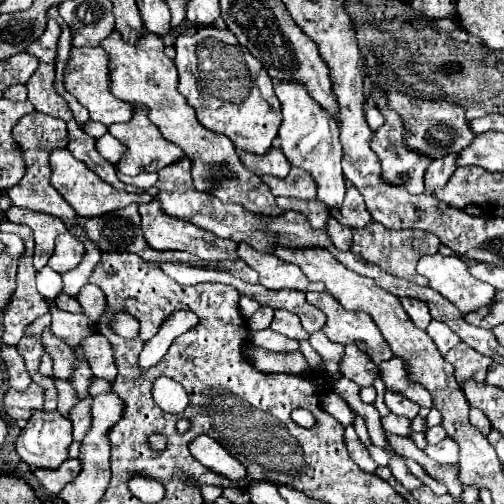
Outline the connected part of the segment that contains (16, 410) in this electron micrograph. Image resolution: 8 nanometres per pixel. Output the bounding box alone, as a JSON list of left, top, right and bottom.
[4,384,44,422]

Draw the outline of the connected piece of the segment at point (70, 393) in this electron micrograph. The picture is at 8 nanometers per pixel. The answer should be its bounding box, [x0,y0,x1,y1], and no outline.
[56,380,80,416]

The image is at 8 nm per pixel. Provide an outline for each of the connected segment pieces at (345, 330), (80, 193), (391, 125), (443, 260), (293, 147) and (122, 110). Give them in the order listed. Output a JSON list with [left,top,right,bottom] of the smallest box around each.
[[306,292,392,364],[50,148,152,218],[372,112,432,194],[418,252,496,314],[276,82,346,208],[64,48,134,126]]

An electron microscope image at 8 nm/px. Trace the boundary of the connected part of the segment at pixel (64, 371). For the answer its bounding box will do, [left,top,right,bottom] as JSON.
[42,330,76,381]

